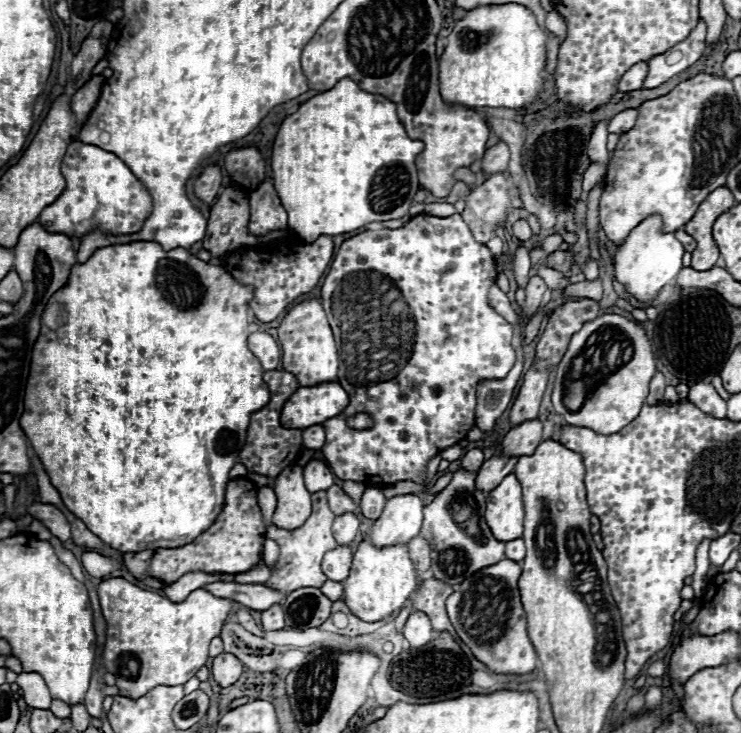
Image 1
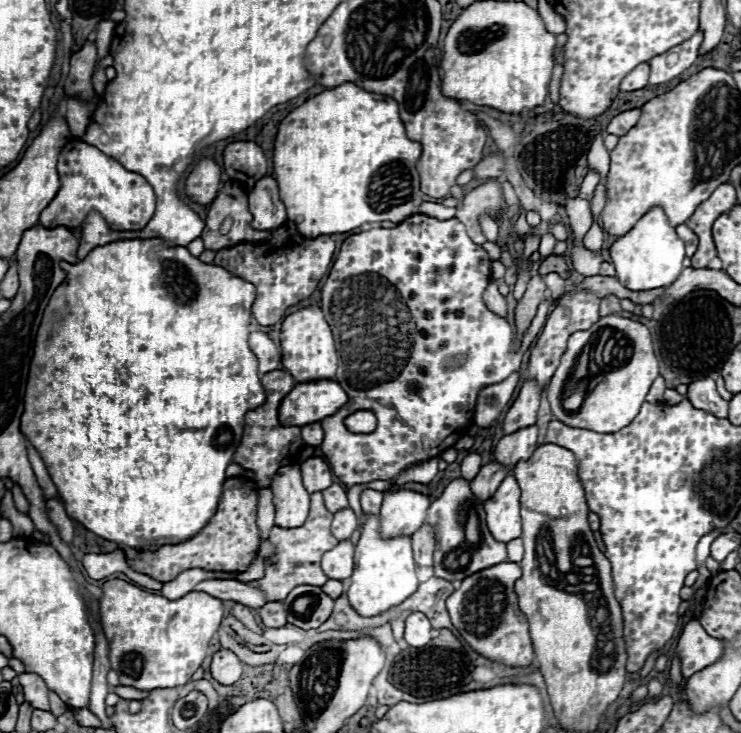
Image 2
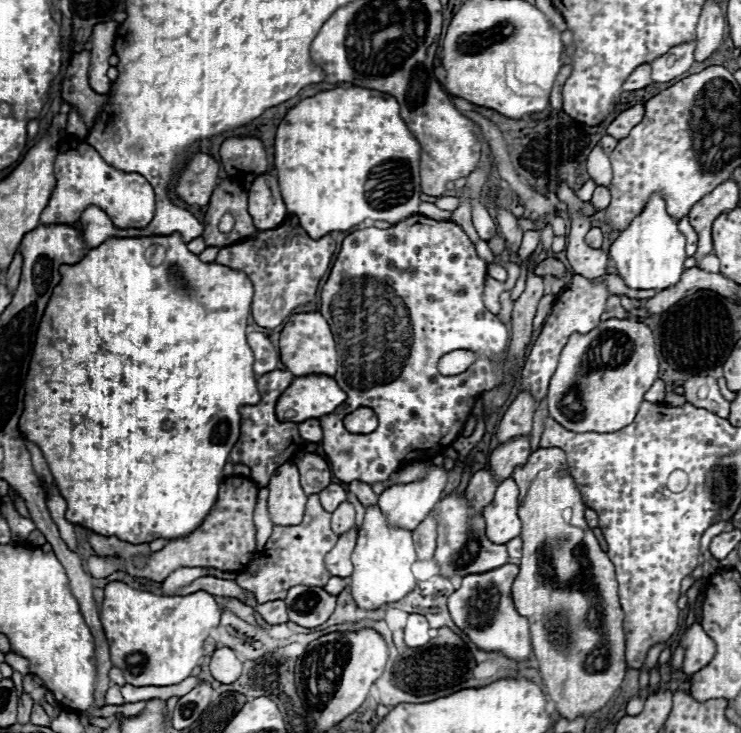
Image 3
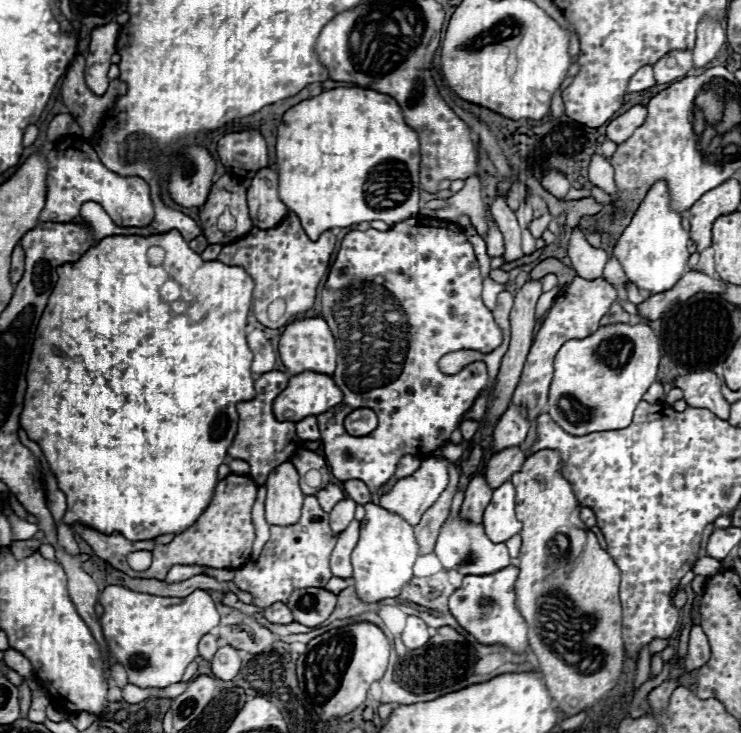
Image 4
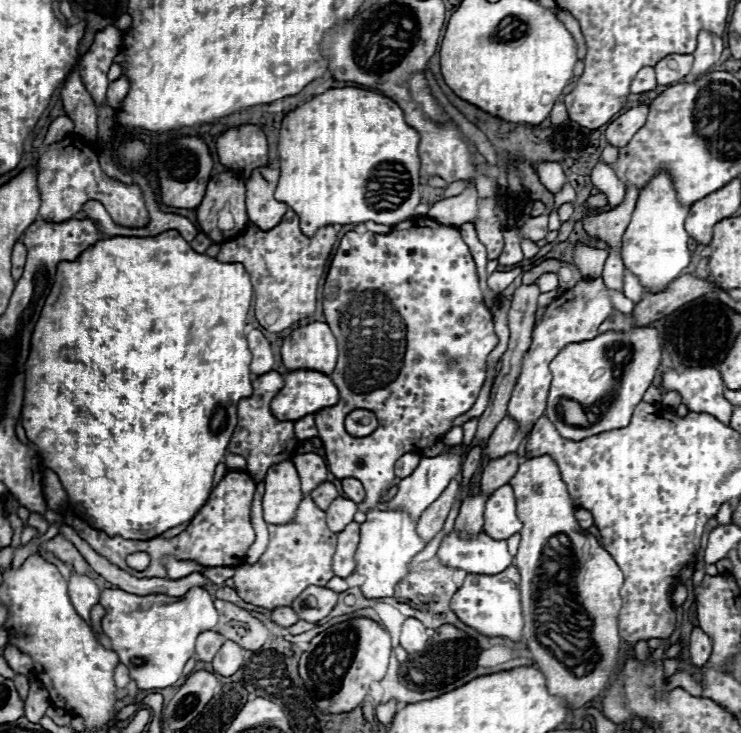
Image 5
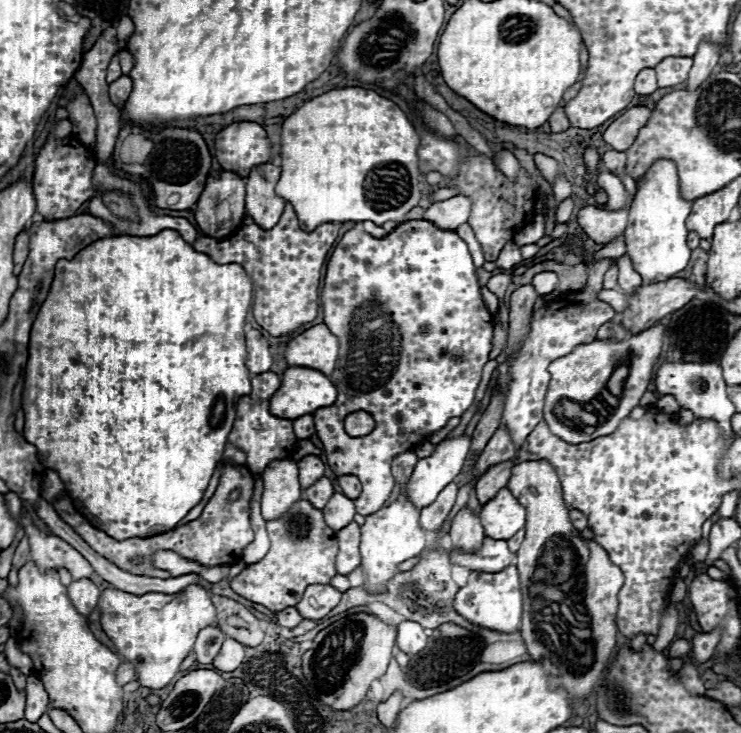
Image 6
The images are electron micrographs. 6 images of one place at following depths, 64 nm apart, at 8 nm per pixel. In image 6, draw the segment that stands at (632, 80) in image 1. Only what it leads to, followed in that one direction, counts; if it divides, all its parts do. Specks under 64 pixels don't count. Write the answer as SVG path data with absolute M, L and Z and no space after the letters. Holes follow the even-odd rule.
M650 68L650 70L642 70L636 78L636 84L634 84L634 92L636 94L652 94L654 90L658 88L656 84L656 72Z

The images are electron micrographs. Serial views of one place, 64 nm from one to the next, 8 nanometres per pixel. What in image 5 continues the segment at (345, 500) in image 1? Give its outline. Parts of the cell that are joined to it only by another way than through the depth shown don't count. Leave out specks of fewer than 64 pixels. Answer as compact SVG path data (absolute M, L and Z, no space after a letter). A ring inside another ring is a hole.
M322 482L308 496L316 502L316 506L320 510L326 510L326 506L330 506L330 502L338 496L338 490L336 490L336 486L332 482Z

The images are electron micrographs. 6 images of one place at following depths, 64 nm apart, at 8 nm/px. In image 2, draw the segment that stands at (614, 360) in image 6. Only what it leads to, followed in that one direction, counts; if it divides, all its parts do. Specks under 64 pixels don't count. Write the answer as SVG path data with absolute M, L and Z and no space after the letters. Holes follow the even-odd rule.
M612 314L600 318L590 330L574 332L568 338L568 348L562 354L562 362L548 384L548 402L552 414L562 424L570 428L586 428L602 434L612 434L622 430L636 418L652 382L658 376L658 360L654 356L652 336L648 328L630 318ZM580 360L588 360L588 386L586 386L586 396L582 406L570 414L562 408L562 392L568 380L574 376ZM590 364L594 366L592 370Z

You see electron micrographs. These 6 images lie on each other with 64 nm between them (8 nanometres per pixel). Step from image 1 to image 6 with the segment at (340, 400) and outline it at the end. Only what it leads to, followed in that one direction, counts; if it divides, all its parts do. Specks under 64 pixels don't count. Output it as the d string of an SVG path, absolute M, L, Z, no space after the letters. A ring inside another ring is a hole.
M288 368L282 384L270 398L270 410L278 418L300 418L336 402L336 386L318 370Z

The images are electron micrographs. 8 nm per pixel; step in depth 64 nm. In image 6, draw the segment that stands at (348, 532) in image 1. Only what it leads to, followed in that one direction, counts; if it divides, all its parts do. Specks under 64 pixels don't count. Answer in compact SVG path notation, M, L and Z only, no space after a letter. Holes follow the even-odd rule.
M334 492L332 498L328 500L328 504L322 508L324 512L324 520L332 530L340 530L346 524L352 522L356 510L354 510L354 502L350 498L346 498L342 492Z

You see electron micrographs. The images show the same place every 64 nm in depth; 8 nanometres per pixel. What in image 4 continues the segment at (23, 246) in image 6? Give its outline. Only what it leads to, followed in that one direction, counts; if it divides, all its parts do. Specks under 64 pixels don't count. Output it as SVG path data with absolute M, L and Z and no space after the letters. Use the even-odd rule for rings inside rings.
M16 246L14 254L12 254L12 272L10 272L12 284L16 284L22 278L22 272L24 272L24 250L20 246Z

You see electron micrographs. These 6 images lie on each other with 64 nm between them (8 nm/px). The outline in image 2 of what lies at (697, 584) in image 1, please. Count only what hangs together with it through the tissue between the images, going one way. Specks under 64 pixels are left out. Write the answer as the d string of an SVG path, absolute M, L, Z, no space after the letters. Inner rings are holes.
M712 530L712 532L708 532L708 534L704 534L704 536L700 538L698 550L696 550L696 554L698 554L698 564L704 564L704 562L706 562L706 558L710 556L710 544L712 544L712 540L714 540L720 532L722 532L722 530Z

